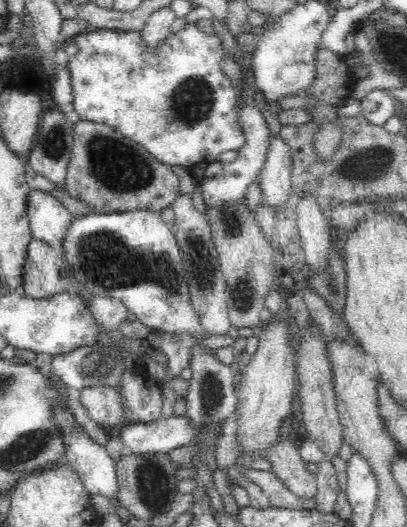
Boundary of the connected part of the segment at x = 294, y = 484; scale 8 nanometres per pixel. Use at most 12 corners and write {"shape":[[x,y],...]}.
{"shape":[[282,439],[262,458],[292,494],[317,493],[294,440]]}

